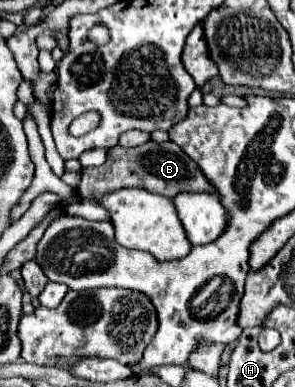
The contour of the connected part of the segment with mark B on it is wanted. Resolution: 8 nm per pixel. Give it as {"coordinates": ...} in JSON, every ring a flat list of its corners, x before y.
{"coordinates":[[148,140,146,144,136,148,122,148,122,146,110,148,108,160,102,166,82,168,82,180,76,188,76,194,80,200,88,200,88,198,92,200,92,198,102,198,120,188,144,188,148,192,162,194,166,198,174,198,182,192,208,192,208,194,220,196,218,190,202,174,198,164,192,158,188,158,170,140,162,144]]}

